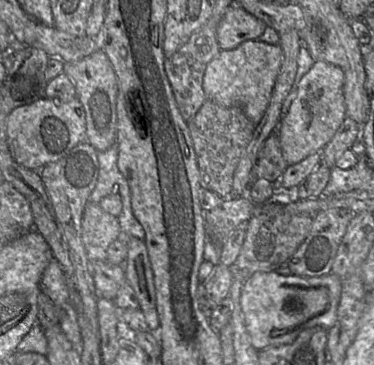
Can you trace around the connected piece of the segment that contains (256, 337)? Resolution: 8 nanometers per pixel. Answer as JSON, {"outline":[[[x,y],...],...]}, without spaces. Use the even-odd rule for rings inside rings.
{"outline":[[[276,271],[255,272],[247,278],[241,288],[240,304],[245,318],[246,330],[255,349],[263,349],[292,343],[301,331],[313,327],[329,330],[335,323],[341,295],[341,280],[328,273],[318,277],[280,275]]]}

